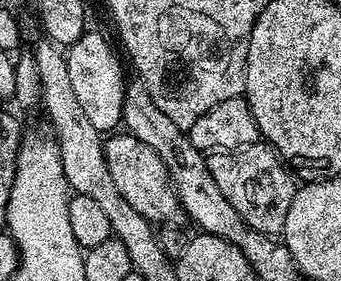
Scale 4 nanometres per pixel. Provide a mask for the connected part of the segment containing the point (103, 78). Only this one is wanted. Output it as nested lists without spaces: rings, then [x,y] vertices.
[[[85,31],[79,41],[80,48],[81,56],[73,51],[70,51],[67,56],[71,70],[71,86],[75,86],[75,98],[79,98],[79,106],[83,106],[83,114],[87,114],[91,126],[95,126],[97,132],[112,133],[116,129],[113,127],[116,124],[118,127],[122,123],[121,111],[125,101],[127,77],[121,69],[120,62],[117,61],[116,54],[113,53],[112,46],[105,41],[103,33]]]

